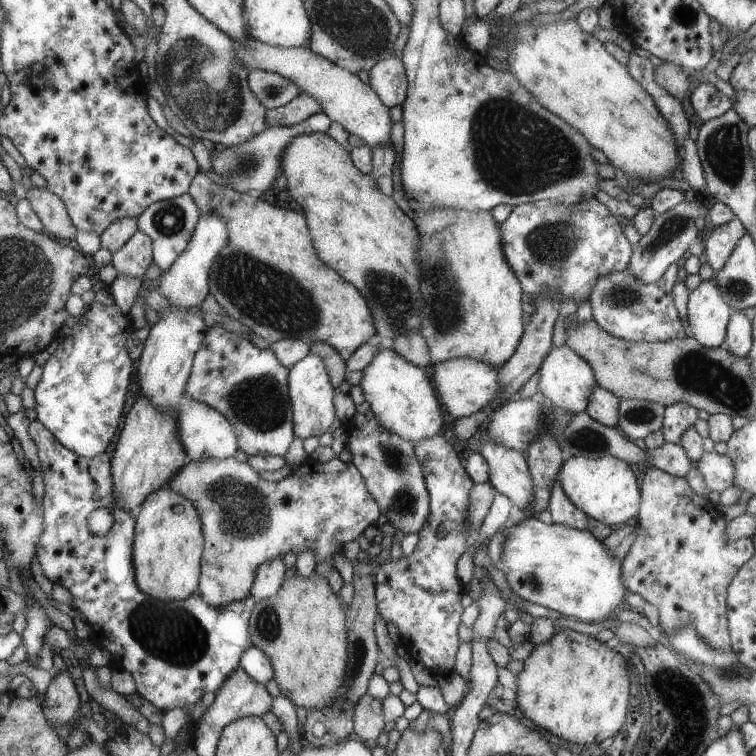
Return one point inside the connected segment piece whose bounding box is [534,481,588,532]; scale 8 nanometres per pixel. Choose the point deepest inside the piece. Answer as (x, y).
(561, 510)

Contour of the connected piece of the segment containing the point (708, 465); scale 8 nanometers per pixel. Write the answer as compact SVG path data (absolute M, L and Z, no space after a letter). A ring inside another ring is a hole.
M715 451L704 453L697 462L696 470L706 480L706 488L710 492L724 492L732 486L734 480L734 462L730 456L717 454Z

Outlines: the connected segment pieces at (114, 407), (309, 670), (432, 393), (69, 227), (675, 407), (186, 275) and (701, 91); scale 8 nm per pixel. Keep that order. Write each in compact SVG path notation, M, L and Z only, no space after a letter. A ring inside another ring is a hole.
M94 300L79 319L78 332L59 344L42 366L42 377L34 389L37 419L72 452L82 457L93 457L112 452L120 436L121 425L128 414L128 400L132 400L132 388L136 388L137 360L128 352L128 340L136 328L130 324L127 312L118 310L115 304L104 306Z
M316 573L308 578L302 578L300 574L292 576L292 578L286 578L280 592L276 596L272 596L270 600L262 600L262 602L255 603L255 606L251 610L251 641L252 646L259 648L270 658L272 661L272 668L274 668L274 680L280 686L281 695L284 698L289 698L294 702L296 708L303 708L306 712L312 712L312 710L320 710L320 708L326 708L334 698L336 698L336 692L338 688L344 684L344 679L346 678L346 666L348 666L348 642L346 642L346 612L344 612L344 606L340 602L337 594L332 592L330 584L326 578L322 576L316 576Z
M380 347L374 360L362 370L360 387L364 392L365 402L371 404L372 412L376 420L379 420L388 432L396 433L396 436L404 440L416 442L424 438L432 438L444 430L446 424L446 412L439 393L434 390L434 381L430 380L428 372L419 365L404 360L395 349Z
M32 187L26 192L34 212L42 221L44 231L56 236L58 240L72 243L76 236L76 227L72 224L63 200L48 188Z
M676 402L665 407L662 434L668 443L678 443L682 434L699 420L699 409L686 402Z
M216 212L199 215L199 224L191 242L187 244L187 250L179 256L170 271L166 270L161 274L157 282L156 289L160 295L182 308L200 307L210 292L211 270L216 256L223 250L223 246L228 244L229 235L228 224Z
M700 83L690 94L690 104L703 122L718 118L732 108L731 99L712 83Z

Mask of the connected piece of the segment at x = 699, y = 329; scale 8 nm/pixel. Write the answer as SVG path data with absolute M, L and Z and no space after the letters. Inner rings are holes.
M716 279L702 281L701 284L688 296L687 320L689 327L689 336L699 340L704 348L720 348L725 341L726 331L732 308L726 304L724 297L718 290Z

